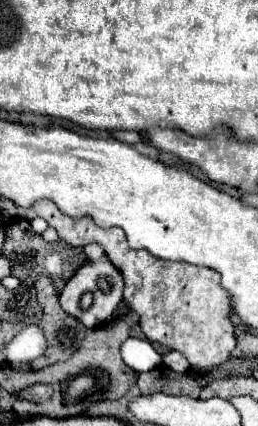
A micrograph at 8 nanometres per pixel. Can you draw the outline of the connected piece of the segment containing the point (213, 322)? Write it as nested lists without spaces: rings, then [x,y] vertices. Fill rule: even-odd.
[[[39,202],[33,208],[19,208],[19,218],[31,220],[33,216],[45,218],[47,224],[53,226],[59,238],[63,238],[69,246],[85,246],[85,242],[97,242],[103,246],[111,264],[121,270],[125,282],[125,302],[141,316],[141,330],[151,342],[159,342],[181,352],[191,366],[203,370],[229,360],[233,348],[237,346],[237,336],[231,322],[231,296],[221,288],[217,270],[187,262],[159,260],[147,250],[133,250],[129,248],[121,228],[101,230],[99,226],[93,226],[89,218],[73,220],[57,210],[53,202]]]

